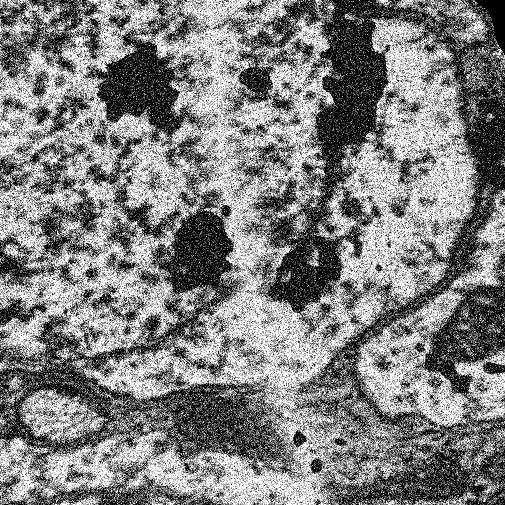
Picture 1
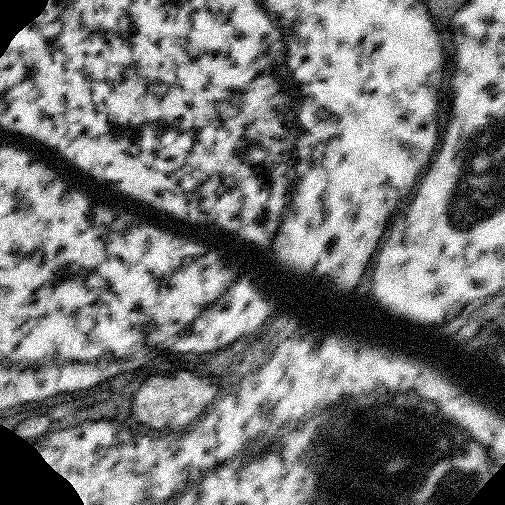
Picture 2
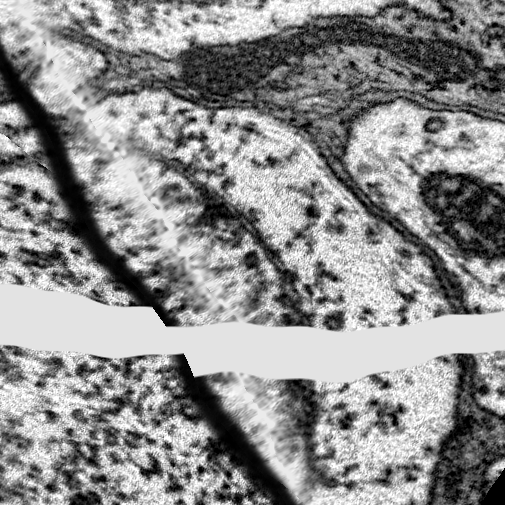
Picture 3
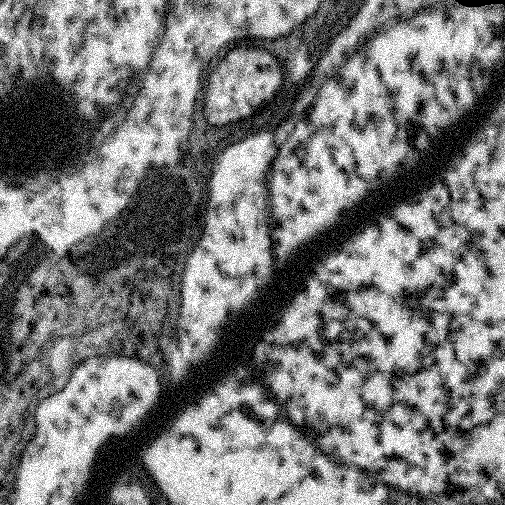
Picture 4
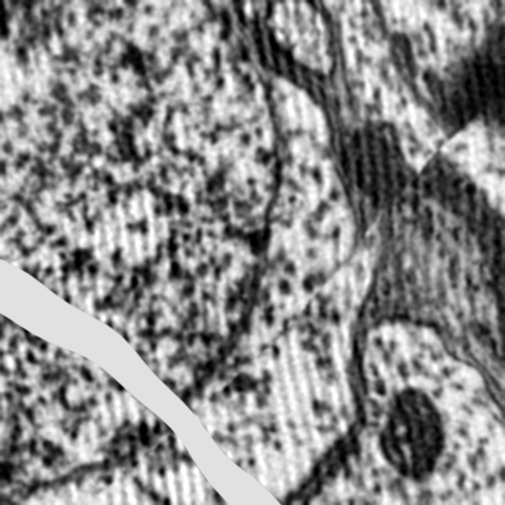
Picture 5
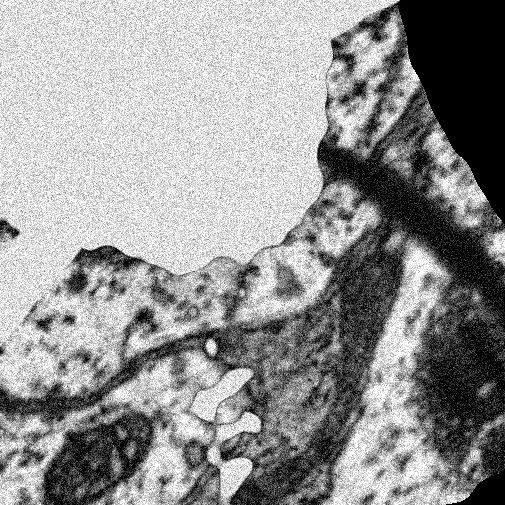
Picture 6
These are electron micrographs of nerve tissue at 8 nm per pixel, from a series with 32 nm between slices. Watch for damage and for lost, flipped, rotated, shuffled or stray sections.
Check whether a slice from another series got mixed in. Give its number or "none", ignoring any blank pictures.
none

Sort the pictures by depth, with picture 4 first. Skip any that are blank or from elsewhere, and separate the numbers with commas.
4, 5, 1, 2, 3, 6

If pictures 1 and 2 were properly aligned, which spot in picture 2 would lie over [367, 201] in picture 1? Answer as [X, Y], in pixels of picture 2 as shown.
[336, 99]

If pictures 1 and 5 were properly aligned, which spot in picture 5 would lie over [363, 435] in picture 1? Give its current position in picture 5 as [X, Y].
[445, 295]

